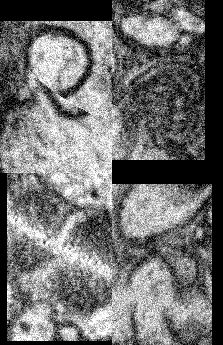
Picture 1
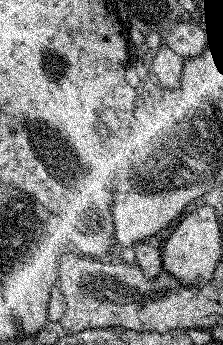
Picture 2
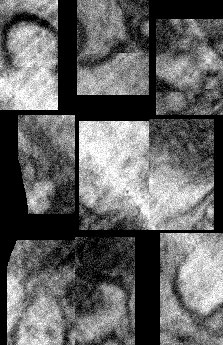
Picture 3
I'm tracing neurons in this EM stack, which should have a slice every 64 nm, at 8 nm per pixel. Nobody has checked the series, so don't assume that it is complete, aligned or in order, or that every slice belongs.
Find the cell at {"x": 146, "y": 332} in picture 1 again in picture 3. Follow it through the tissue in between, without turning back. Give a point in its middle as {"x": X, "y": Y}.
{"x": 171, "y": 316}

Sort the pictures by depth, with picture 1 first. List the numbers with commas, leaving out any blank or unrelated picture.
1, 3, 2

